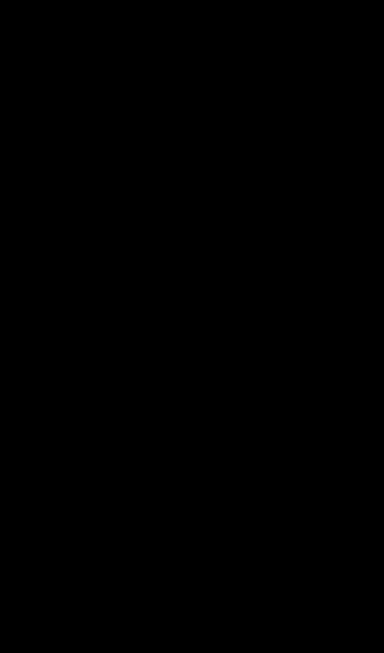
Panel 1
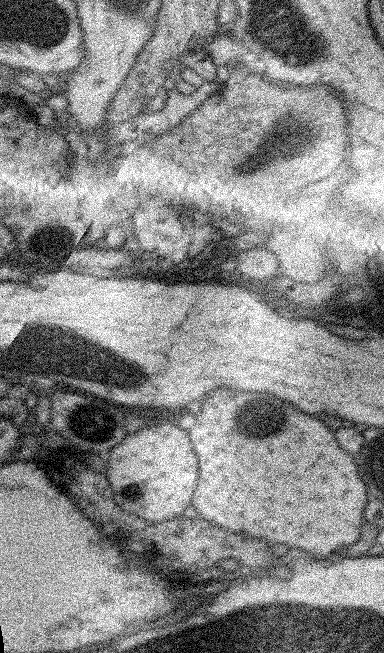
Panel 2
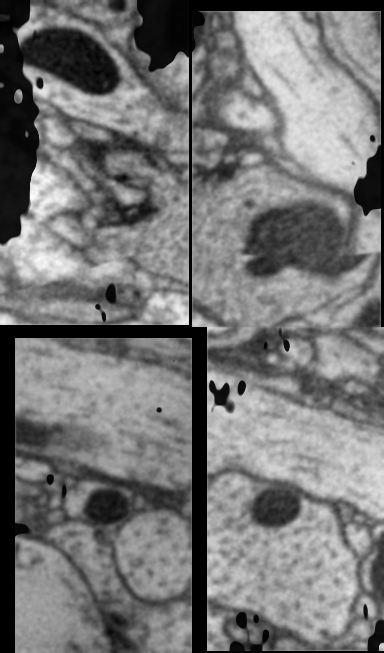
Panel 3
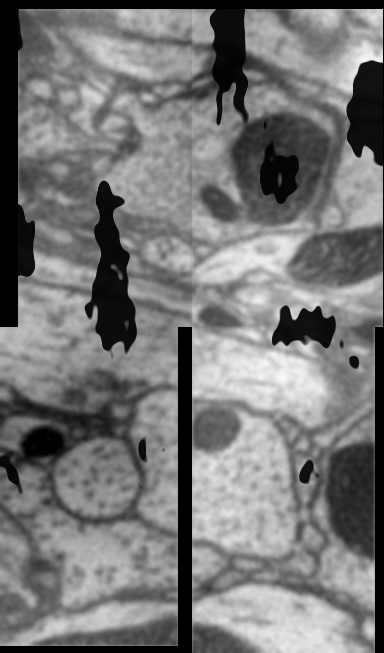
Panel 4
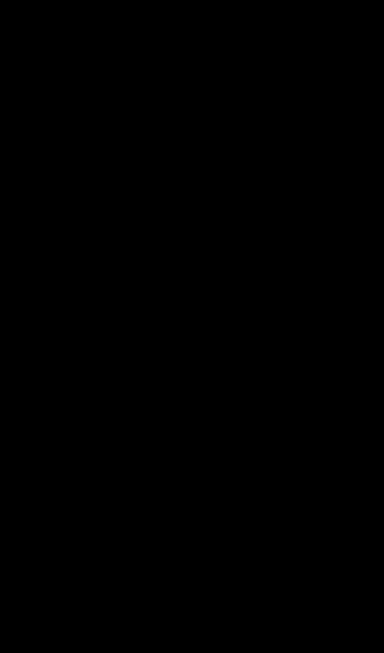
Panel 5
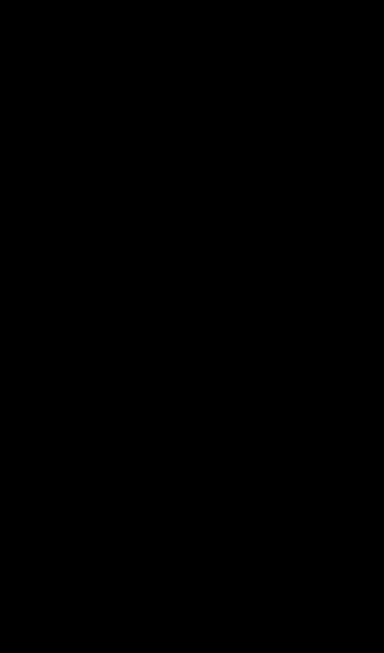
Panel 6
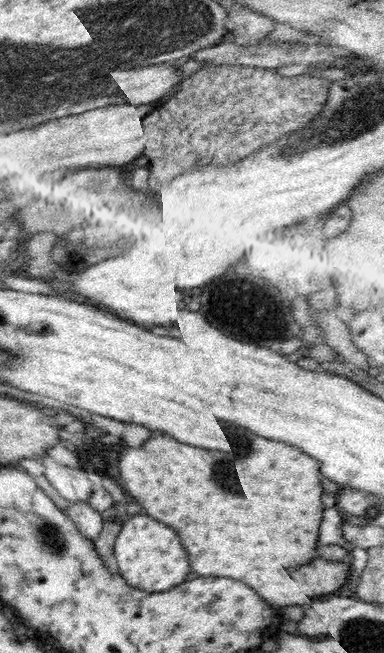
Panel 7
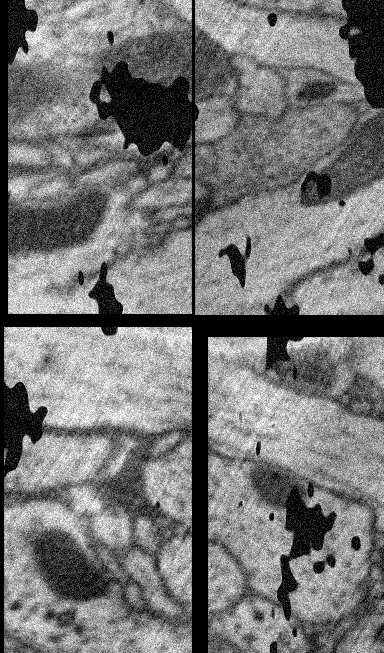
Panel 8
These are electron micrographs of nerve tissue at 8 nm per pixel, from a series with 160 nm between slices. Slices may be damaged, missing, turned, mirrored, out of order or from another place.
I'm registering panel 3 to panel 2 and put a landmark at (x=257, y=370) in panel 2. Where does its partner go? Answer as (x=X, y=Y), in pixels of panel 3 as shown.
(x=282, y=466)

